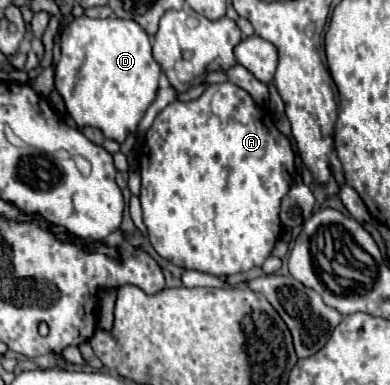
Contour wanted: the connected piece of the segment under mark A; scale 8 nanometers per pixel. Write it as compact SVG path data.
M225 81L225 83L217 83L217 85L209 85L201 97L193 99L193 101L173 101L169 103L157 117L155 123L151 125L151 129L145 135L145 143L141 147L141 155L139 155L139 169L141 169L141 207L143 207L143 223L147 227L149 233L149 241L155 247L155 251L169 259L171 263L185 267L185 269L197 269L203 273L211 273L217 277L223 275L235 275L235 273L245 273L253 267L261 267L265 263L265 259L271 255L273 245L277 243L277 239L281 237L281 221L279 221L279 207L281 207L281 199L287 195L289 187L291 187L291 171L295 169L295 153L291 147L291 141L275 127L271 113L257 105L253 101L253 97Z

